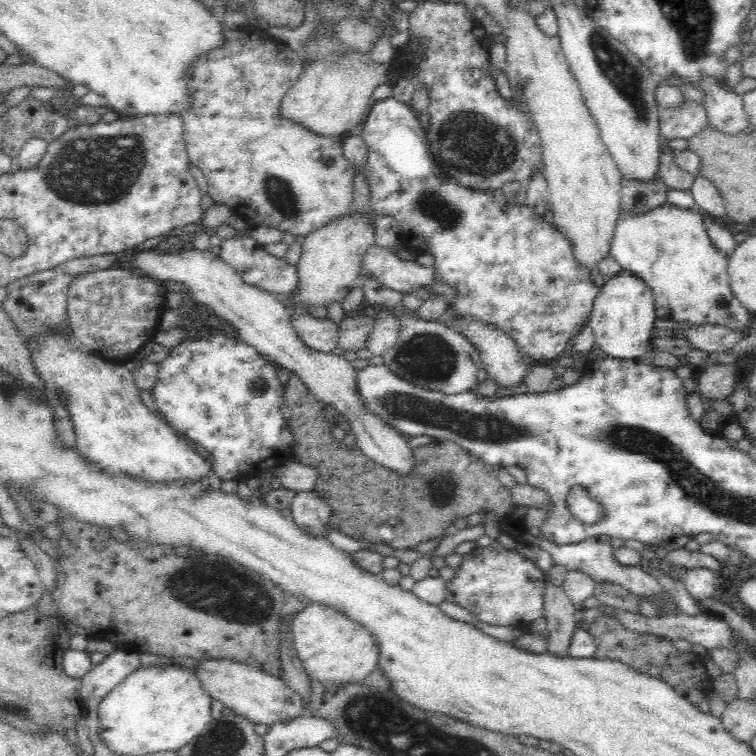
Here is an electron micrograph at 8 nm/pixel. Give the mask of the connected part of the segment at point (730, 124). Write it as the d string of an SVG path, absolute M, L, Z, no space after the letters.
M702 77L697 88L704 94L703 105L709 124L722 133L754 132L743 109L742 95L726 87L724 81Z

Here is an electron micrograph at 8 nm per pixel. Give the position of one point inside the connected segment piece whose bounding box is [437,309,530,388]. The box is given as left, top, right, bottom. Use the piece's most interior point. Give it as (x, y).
(504, 364)

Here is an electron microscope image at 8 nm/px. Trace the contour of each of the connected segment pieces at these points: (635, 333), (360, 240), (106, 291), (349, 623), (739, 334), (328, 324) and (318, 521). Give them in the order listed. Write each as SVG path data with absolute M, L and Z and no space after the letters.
M620 270L614 278L606 279L593 302L587 322L594 331L597 352L617 359L637 360L644 354L651 356L656 349L650 341L656 320L654 304L652 289L630 271Z
M350 213L329 220L317 231L312 231L302 239L301 257L296 265L298 269L298 288L290 294L299 303L307 306L325 306L331 302L340 302L357 286L363 256L375 243L376 229L374 214L372 217L362 213Z
M106 268L94 272L84 272L70 283L66 314L72 336L86 349L106 358L112 363L124 364L137 350L152 340L160 330L160 318L167 309L165 297L160 295L160 282L131 269Z
M312 603L290 622L295 652L309 678L332 684L360 683L377 668L379 645L374 633L362 623L346 618L342 611Z
M704 323L689 325L684 331L690 346L712 354L731 349L745 334L745 332L732 330L726 326Z
M302 313L291 318L291 325L302 342L312 350L332 353L337 347L339 326L331 319L320 319L310 313Z
M315 490L294 494L290 509L292 511L290 518L306 534L328 536L331 509Z

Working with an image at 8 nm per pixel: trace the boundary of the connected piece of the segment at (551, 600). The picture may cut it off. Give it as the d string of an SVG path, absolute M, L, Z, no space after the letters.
M547 578L544 588L543 620L547 621L547 652L560 656L569 656L570 640L574 636L578 623L574 619L575 606L561 586L554 586Z

